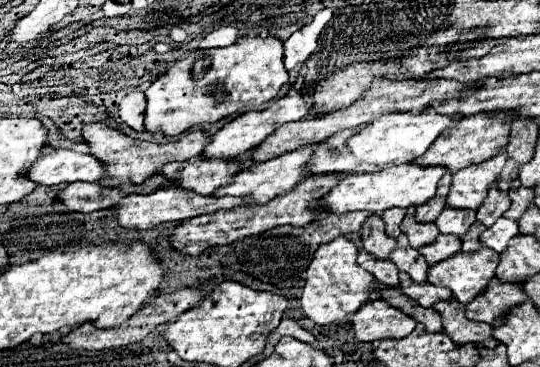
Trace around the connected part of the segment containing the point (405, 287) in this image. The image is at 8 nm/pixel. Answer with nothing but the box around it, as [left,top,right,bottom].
[400,273,452,307]

